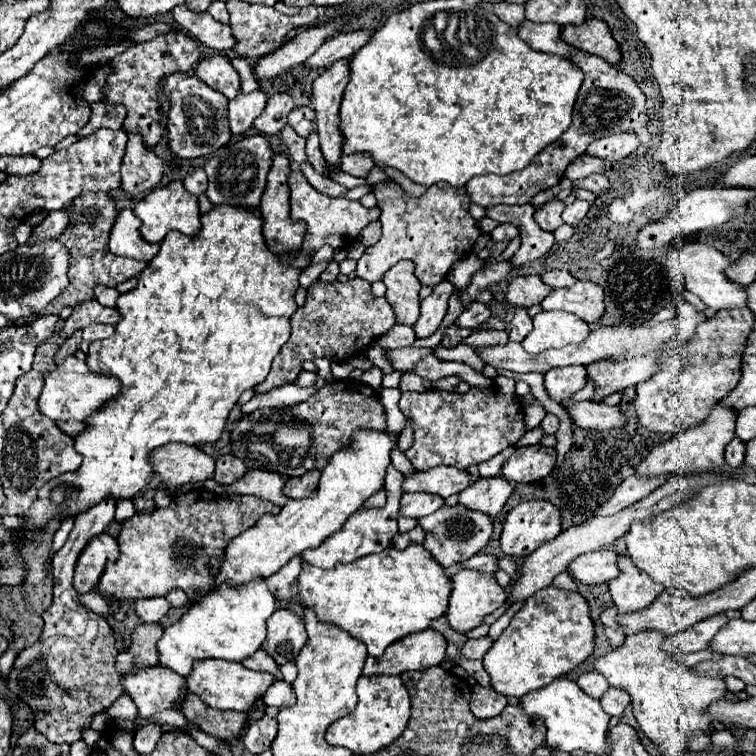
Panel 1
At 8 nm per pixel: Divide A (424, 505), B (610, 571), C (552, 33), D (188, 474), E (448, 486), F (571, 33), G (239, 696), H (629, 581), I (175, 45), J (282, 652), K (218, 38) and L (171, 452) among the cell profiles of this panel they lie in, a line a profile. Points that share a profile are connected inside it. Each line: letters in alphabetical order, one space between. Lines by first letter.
A
B
C
D L
E
F
G
H
I
J
K

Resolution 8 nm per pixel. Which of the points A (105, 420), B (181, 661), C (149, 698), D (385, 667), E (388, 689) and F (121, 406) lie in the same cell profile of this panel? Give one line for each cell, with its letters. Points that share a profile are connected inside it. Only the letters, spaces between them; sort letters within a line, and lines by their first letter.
A F
B
C
D
E

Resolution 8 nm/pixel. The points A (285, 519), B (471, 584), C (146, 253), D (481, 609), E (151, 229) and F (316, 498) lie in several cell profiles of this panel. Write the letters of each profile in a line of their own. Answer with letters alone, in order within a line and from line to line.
A F
B D
C
E

